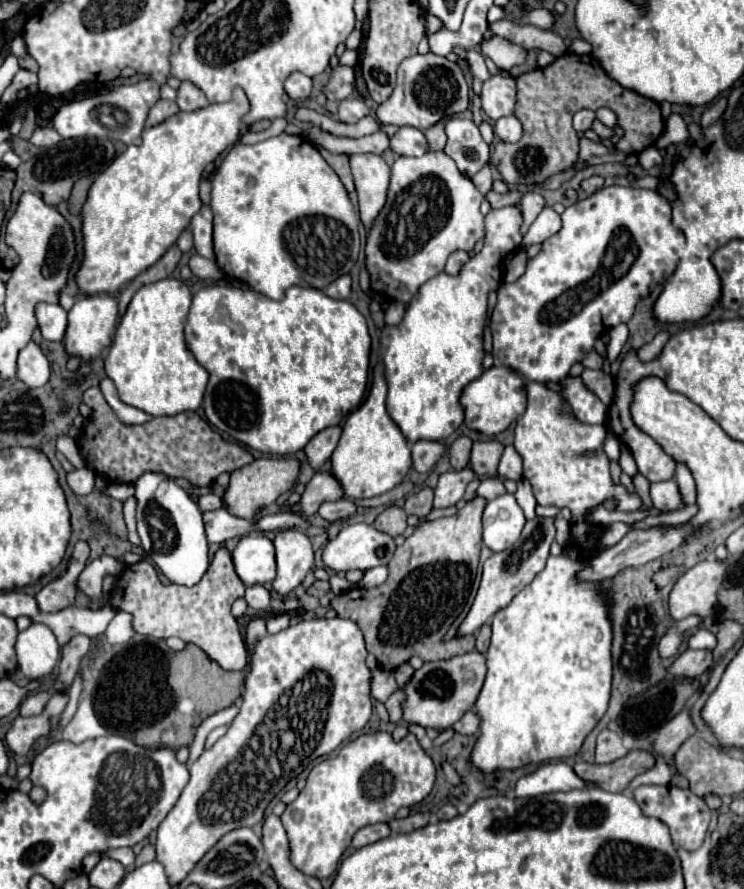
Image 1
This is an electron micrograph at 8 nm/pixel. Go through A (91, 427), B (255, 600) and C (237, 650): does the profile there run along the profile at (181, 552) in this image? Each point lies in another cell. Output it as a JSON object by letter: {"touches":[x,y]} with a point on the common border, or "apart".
{"A":{"touches":[151,471]},"B":"apart","C":{"touches":[196,582]}}

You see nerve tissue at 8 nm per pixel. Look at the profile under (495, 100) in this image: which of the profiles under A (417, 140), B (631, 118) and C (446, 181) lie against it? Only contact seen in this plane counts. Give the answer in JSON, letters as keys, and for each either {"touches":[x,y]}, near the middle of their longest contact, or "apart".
{"A":"apart","B":{"touches":[515,96]},"C":"apart"}

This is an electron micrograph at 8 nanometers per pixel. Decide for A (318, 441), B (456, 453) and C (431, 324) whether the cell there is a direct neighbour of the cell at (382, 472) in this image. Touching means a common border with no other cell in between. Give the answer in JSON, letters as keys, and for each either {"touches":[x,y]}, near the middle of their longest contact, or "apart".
{"A":{"touches":[338,441]},"B":"apart","C":{"touches":[386,408]}}

